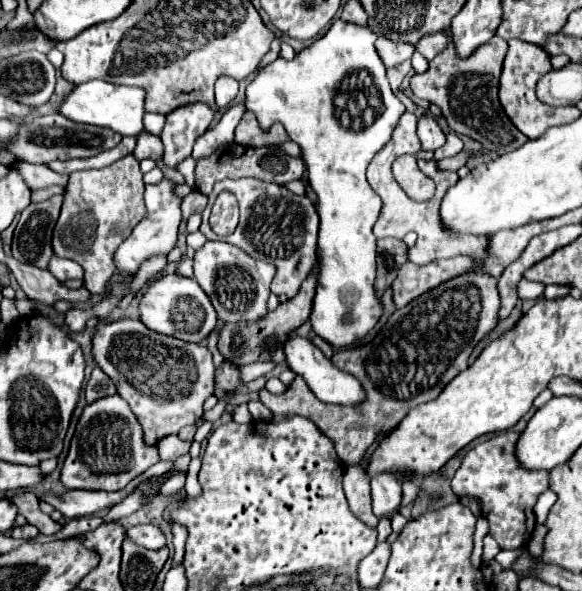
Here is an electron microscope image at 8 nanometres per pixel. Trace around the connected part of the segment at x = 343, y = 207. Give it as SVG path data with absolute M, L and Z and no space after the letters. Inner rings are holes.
M337 19L329 31L317 39L313 45L305 47L293 61L275 59L267 67L263 67L253 81L247 85L245 105L249 111L257 115L257 121L263 129L269 129L273 121L279 121L289 133L291 141L295 141L303 151L303 161L309 171L309 185L319 197L317 213L321 217L319 225L319 283L317 295L311 311L313 331L331 343L333 349L345 349L361 341L381 319L383 305L375 293L373 281L377 273L377 239L373 235L373 225L381 211L381 199L367 183L365 171L373 155L389 141L399 117L405 111L405 105L395 97L385 77L385 65L375 49L377 35L369 31L369 27L345 23ZM353 101L359 115L371 115L369 125L361 129L351 129L341 125L337 115L349 115L347 103Z

